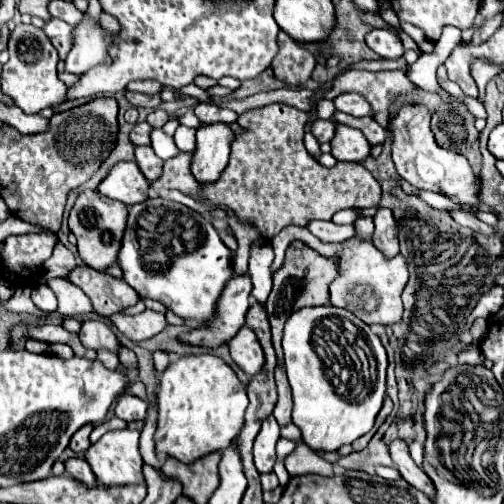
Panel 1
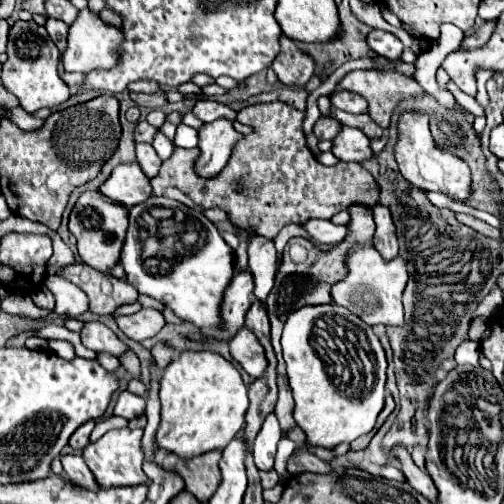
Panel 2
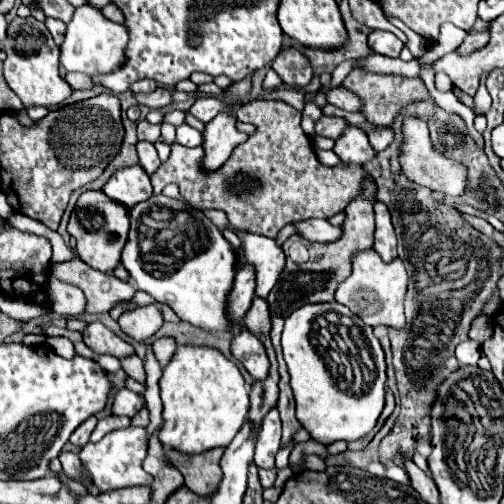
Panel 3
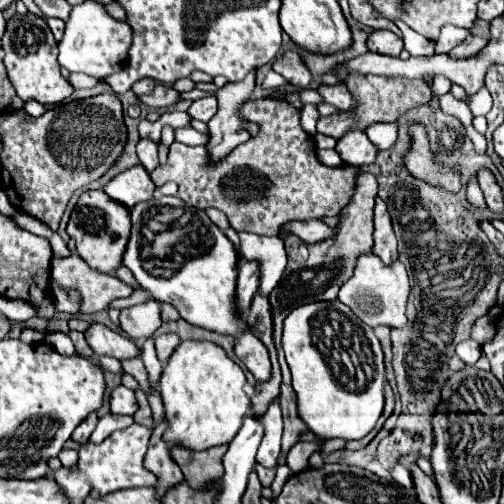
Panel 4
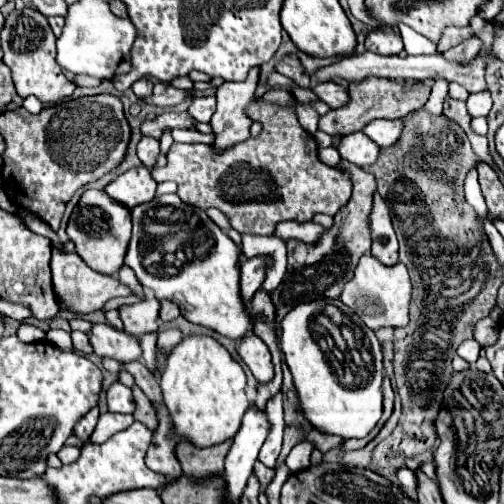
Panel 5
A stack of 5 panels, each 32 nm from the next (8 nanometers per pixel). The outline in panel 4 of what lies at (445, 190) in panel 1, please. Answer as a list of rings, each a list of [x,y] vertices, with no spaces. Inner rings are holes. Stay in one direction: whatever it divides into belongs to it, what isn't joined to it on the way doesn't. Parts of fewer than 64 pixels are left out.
[[[410,126],[410,134],[412,134],[412,148],[406,154],[404,162],[406,168],[410,170],[410,174],[424,178],[430,184],[442,186],[450,192],[458,192],[460,190],[460,174],[452,168],[444,168],[440,166],[430,148],[428,148],[428,138],[426,138],[426,130],[422,126]]]

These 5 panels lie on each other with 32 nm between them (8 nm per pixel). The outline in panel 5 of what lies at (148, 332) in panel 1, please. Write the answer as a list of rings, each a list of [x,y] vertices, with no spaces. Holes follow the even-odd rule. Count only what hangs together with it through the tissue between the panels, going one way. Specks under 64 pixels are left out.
[[[148,296],[136,304],[128,304],[119,308],[120,316],[124,320],[124,330],[132,332],[134,336],[142,336],[158,328],[158,310],[160,300]]]

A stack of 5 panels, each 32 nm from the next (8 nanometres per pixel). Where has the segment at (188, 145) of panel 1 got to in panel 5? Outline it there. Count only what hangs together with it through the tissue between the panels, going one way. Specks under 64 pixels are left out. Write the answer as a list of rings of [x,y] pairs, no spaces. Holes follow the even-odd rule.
[[[174,128],[174,130],[170,130],[170,134],[172,134],[174,142],[204,142],[204,144],[212,144],[214,138],[216,138],[214,132],[210,132],[210,134],[200,134],[200,132],[194,130],[194,128],[186,128],[186,130]]]

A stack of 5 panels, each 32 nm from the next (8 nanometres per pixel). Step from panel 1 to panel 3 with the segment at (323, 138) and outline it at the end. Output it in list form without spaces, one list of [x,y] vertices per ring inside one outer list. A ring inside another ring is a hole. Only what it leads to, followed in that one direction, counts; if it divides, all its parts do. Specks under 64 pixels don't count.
[[[322,116],[316,122],[316,134],[318,136],[328,136],[332,140],[340,138],[342,132],[348,128],[350,124],[346,122],[346,118],[338,118],[338,116]]]

